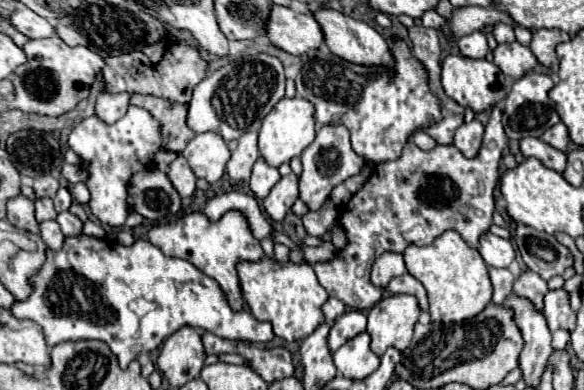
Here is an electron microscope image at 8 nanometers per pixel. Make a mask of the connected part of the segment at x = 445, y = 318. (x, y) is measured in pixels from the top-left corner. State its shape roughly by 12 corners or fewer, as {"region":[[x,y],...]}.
{"region":[[459,233],[403,251],[431,321],[457,323],[491,301],[487,265]]}

